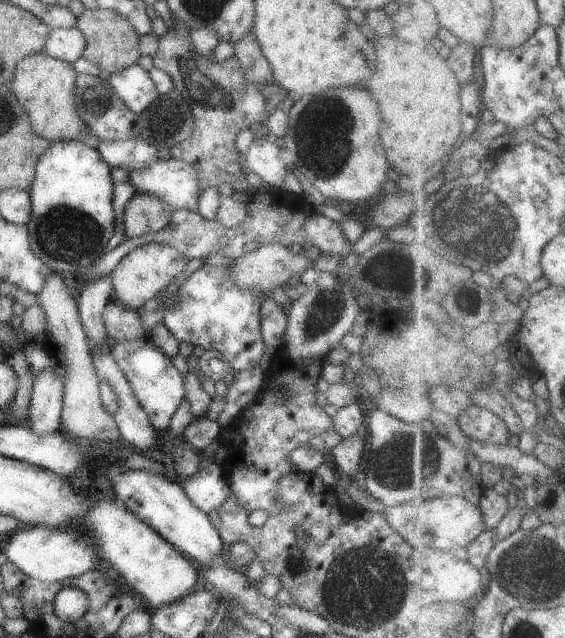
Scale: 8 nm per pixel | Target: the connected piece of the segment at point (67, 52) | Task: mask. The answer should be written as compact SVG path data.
M57 28L48 33L42 52L49 57L73 64L85 51L85 36L75 28Z

